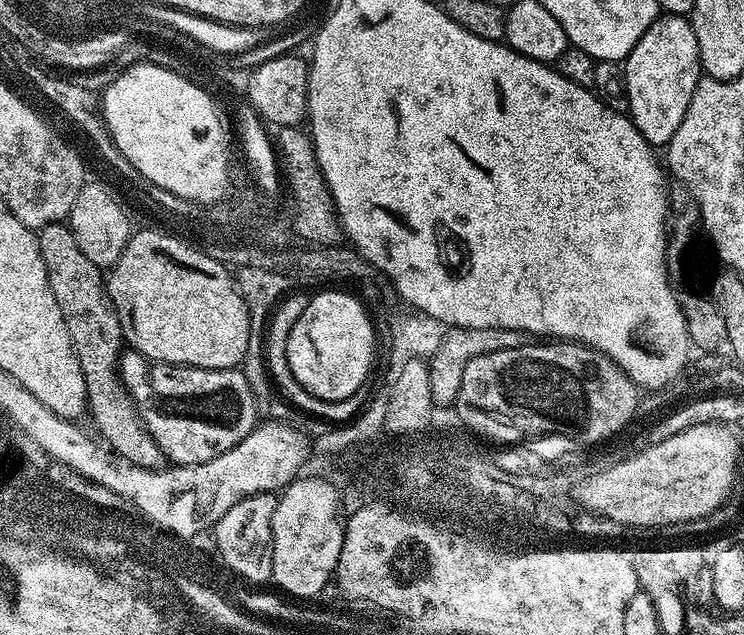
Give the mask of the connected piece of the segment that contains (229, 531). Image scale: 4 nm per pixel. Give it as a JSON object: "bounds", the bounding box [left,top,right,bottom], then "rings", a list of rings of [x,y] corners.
{"bounds":[214,492,277,584],"rings":[[[259,492],[253,496],[245,496],[238,506],[230,506],[226,514],[217,522],[214,529],[216,548],[224,559],[223,567],[237,572],[244,580],[253,580],[256,584],[264,584],[272,577],[272,530],[271,524],[277,504],[277,493]]]}

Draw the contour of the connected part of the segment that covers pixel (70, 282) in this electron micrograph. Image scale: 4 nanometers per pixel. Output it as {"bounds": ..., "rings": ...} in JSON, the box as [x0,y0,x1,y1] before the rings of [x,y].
{"bounds":[38,222,165,470],"rings":[[[64,222],[39,229],[38,239],[40,253],[46,262],[50,290],[54,290],[54,298],[60,304],[86,382],[87,415],[92,416],[99,439],[122,458],[134,462],[134,466],[142,466],[146,470],[165,467],[163,450],[148,433],[148,427],[136,411],[131,392],[120,379],[120,357],[126,341],[116,310],[106,295],[105,273],[94,266],[82,250],[78,250],[78,242],[74,242],[74,234],[66,230]]]}

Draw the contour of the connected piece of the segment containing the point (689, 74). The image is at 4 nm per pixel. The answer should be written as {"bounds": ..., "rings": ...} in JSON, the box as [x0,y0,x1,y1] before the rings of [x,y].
{"bounds":[623,14,702,146],"rings":[[[661,14],[656,21],[642,34],[642,38],[630,50],[630,54],[623,61],[626,90],[628,91],[627,115],[632,125],[646,138],[646,142],[653,146],[667,146],[674,138],[674,130],[682,126],[682,118],[686,118],[686,106],[690,106],[690,98],[694,98],[694,90],[702,78],[700,66],[700,51],[698,38],[694,38],[692,21],[684,14]]]}

